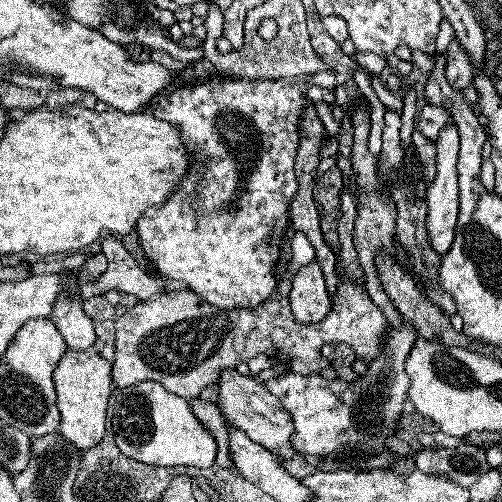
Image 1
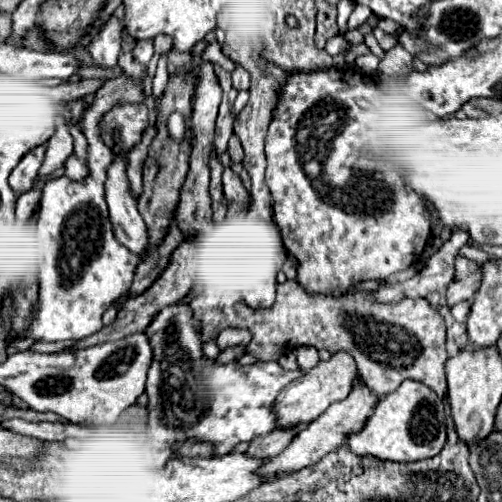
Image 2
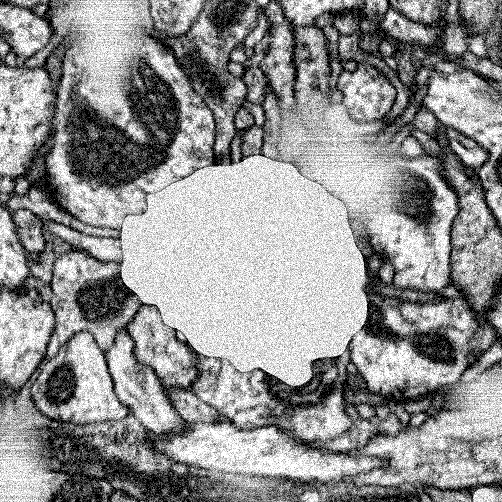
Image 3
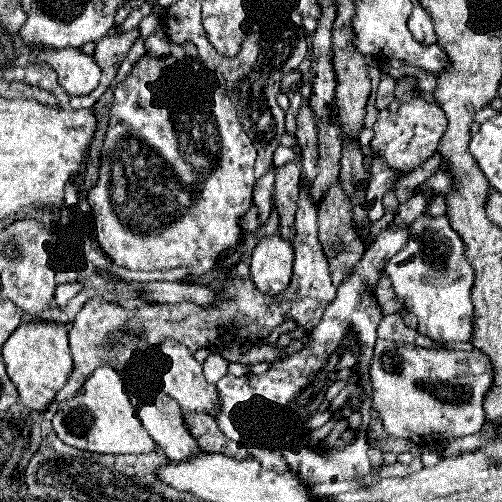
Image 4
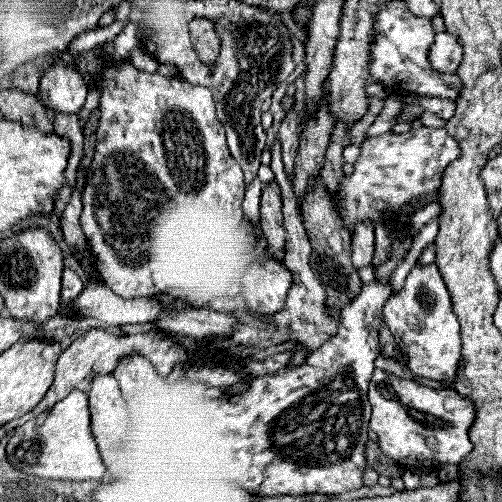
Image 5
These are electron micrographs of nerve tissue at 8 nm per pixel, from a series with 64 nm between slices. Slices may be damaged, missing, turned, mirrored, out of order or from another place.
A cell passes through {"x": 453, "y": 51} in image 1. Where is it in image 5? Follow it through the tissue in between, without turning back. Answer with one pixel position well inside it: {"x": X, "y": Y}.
{"x": 447, "y": 52}

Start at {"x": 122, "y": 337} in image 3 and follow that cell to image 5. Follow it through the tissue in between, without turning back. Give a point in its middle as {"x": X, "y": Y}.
{"x": 110, "y": 423}

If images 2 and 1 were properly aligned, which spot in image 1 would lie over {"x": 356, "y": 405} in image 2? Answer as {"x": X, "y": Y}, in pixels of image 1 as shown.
{"x": 207, "y": 415}

